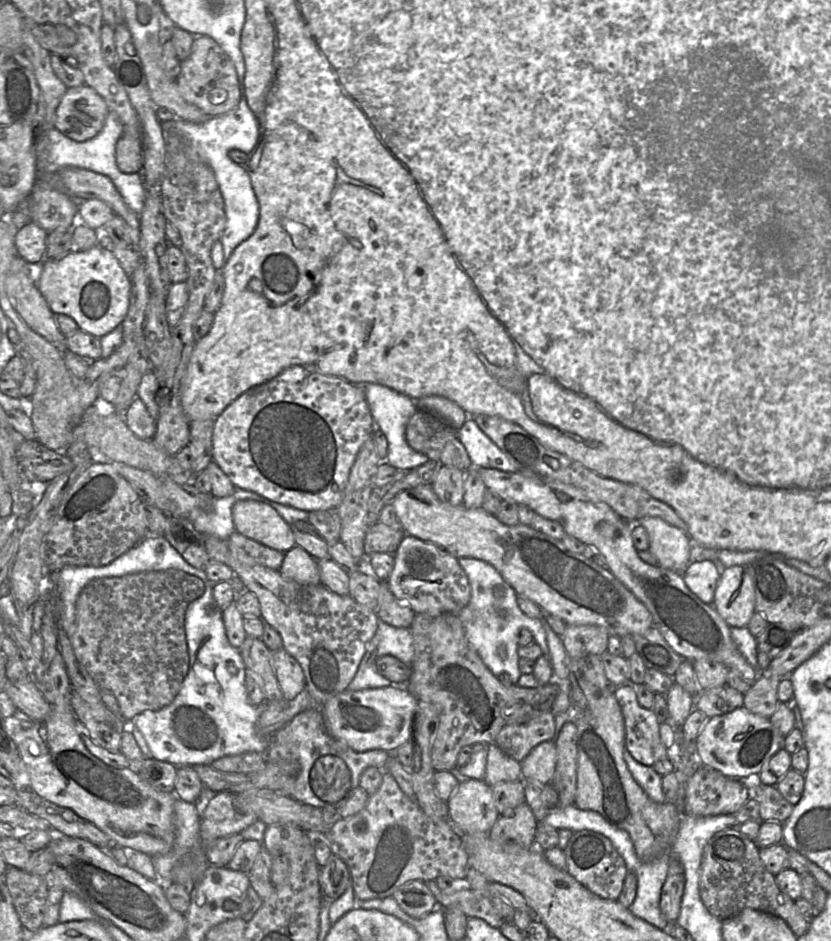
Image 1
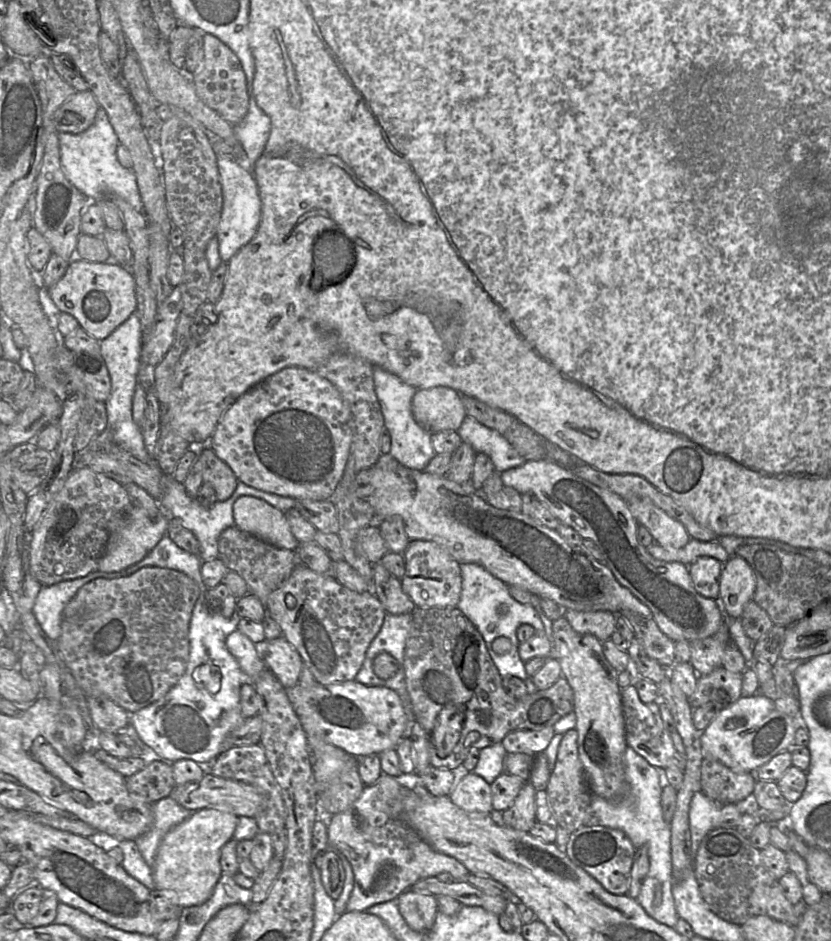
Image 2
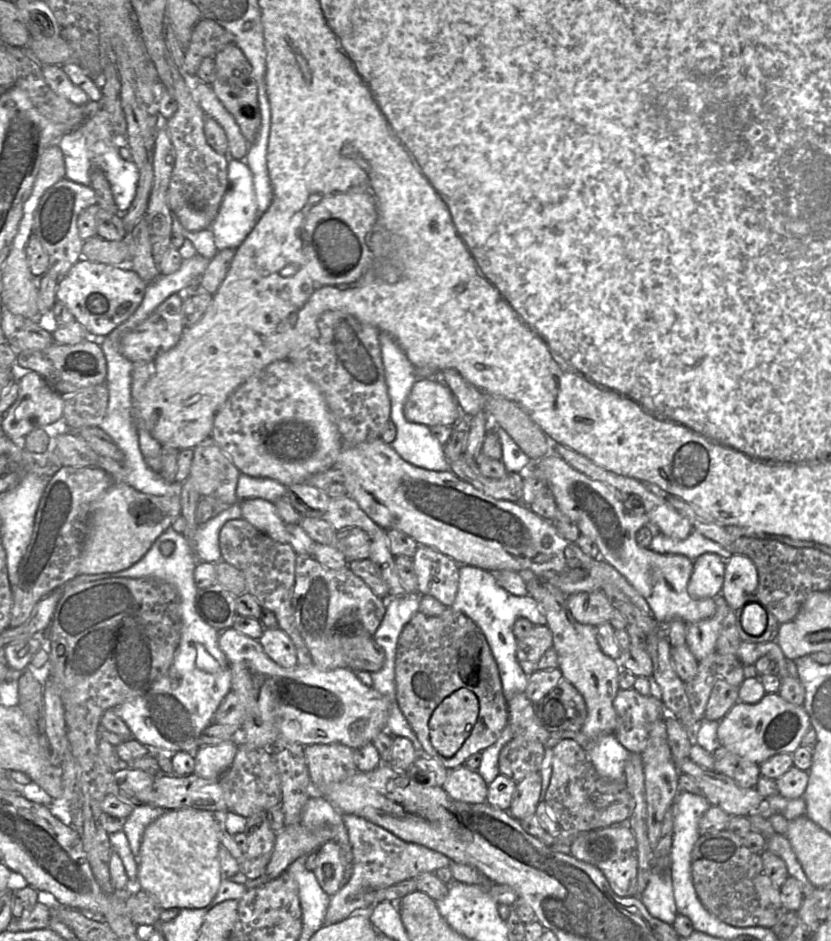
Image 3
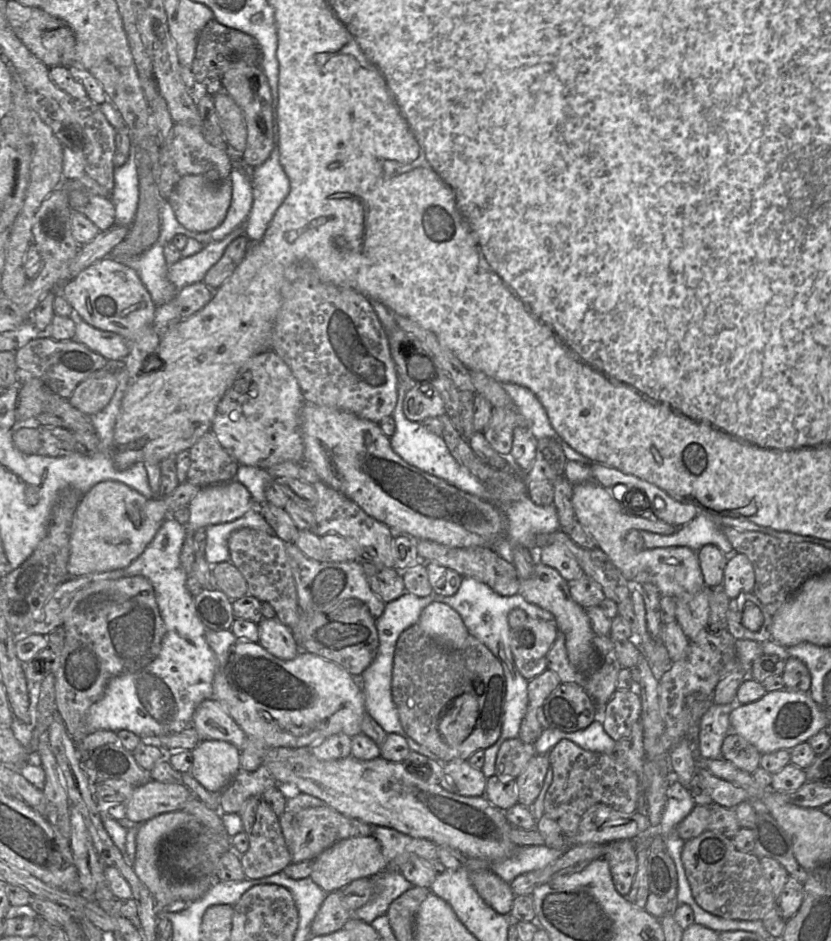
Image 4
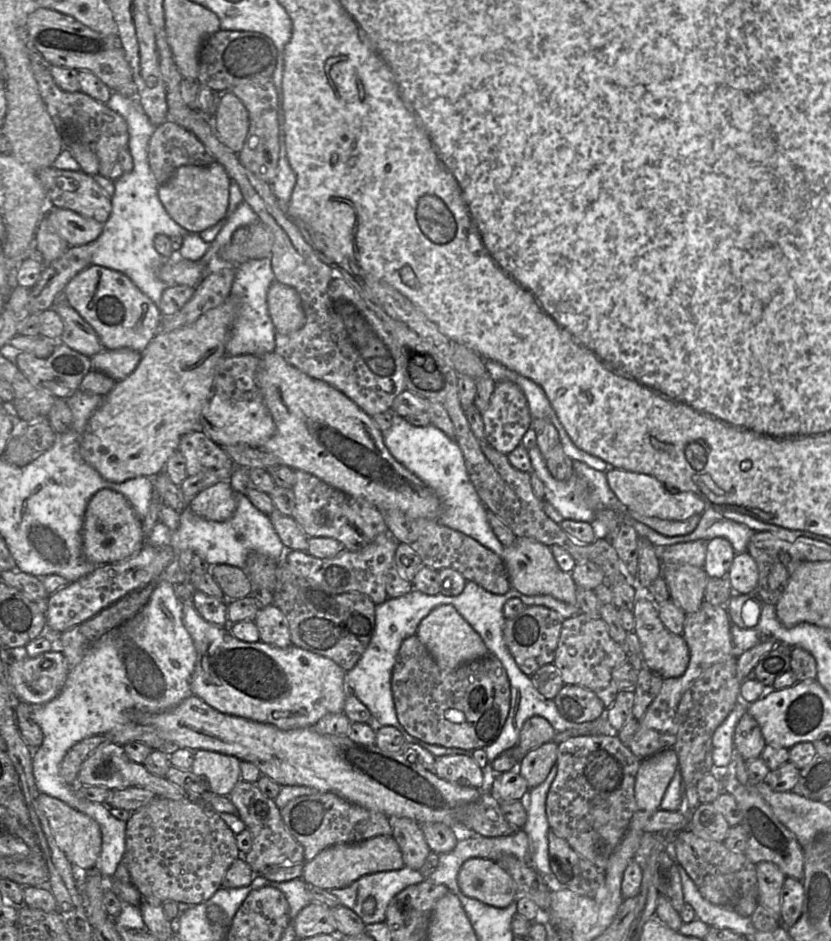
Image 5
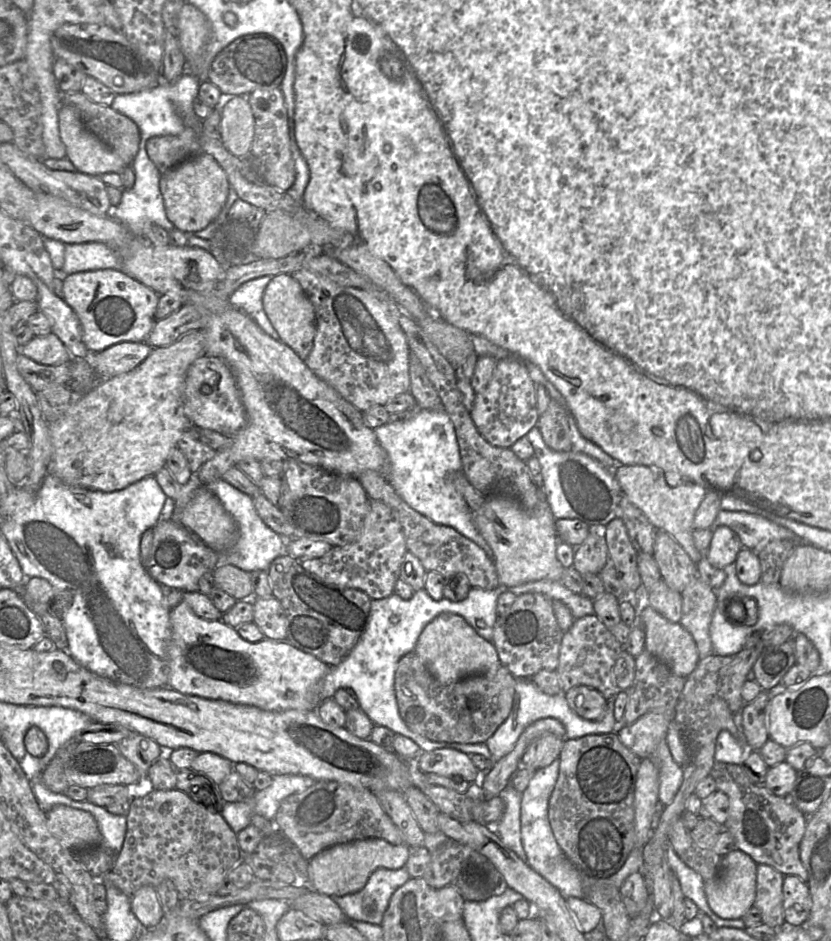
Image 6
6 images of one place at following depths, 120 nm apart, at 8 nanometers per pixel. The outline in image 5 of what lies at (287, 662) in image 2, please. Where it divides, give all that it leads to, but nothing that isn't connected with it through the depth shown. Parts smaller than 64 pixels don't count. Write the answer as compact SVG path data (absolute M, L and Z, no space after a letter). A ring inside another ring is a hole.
M274 604L261 608L254 622L262 642L279 648L292 644L286 617Z

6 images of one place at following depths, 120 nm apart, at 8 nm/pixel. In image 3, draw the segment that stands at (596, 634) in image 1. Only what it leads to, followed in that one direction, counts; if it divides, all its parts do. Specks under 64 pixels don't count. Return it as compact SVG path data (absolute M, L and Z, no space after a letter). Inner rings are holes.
M602 590L571 594L567 606L576 621L595 627L609 622L614 609Z

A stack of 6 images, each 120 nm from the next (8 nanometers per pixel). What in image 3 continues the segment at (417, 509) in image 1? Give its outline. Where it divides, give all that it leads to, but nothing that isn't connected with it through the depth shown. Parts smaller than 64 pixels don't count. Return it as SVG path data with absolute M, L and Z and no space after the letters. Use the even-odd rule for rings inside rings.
M381 438L370 442L363 442L356 446L343 445L340 455L338 457L335 467L341 470L345 477L345 487L347 496L352 498L357 502L359 507L366 513L366 515L377 523L380 527L385 530L396 529L408 536L412 537L421 546L431 547L447 556L452 558L459 565L470 565L481 568L487 571L497 571L497 570L512 570L515 572L520 572L522 570L530 570L537 577L543 579L552 586L560 589L567 596L579 593L579 592L593 592L597 590L602 590L602 587L611 583L620 589L630 601L638 607L644 614L651 614L649 605L646 600L635 590L635 588L608 562L602 558L594 558L586 553L584 553L580 547L572 542L565 540L556 530L555 526L551 521L545 520L538 516L536 513L532 512L531 509L520 502L511 502L508 500L498 500L489 495L486 495L482 491L476 489L470 483L460 479L451 470L449 471L433 471L427 470L415 465L412 465L405 461L399 456L399 454L388 444L386 444Z

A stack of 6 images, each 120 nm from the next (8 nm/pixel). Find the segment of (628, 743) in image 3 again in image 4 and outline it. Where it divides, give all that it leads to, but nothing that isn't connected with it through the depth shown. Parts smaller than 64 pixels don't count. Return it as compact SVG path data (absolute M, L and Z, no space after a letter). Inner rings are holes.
M636 689L617 690L606 705L603 718L605 732L616 742L630 735L633 725L640 719L641 698Z

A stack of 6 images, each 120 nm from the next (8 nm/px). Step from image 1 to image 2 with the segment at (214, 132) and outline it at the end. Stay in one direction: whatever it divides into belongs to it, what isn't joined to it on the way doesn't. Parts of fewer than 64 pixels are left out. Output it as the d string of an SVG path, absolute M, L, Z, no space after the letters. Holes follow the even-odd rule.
M254 95L249 96L249 109L244 119L233 125L236 138L248 155L251 145L257 147L258 155L262 154L270 133L270 119L262 111L255 100ZM217 155L217 166L223 200L217 238L220 257L222 261L228 262L255 235L261 219L261 200L252 171L243 168L235 159L222 155Z

